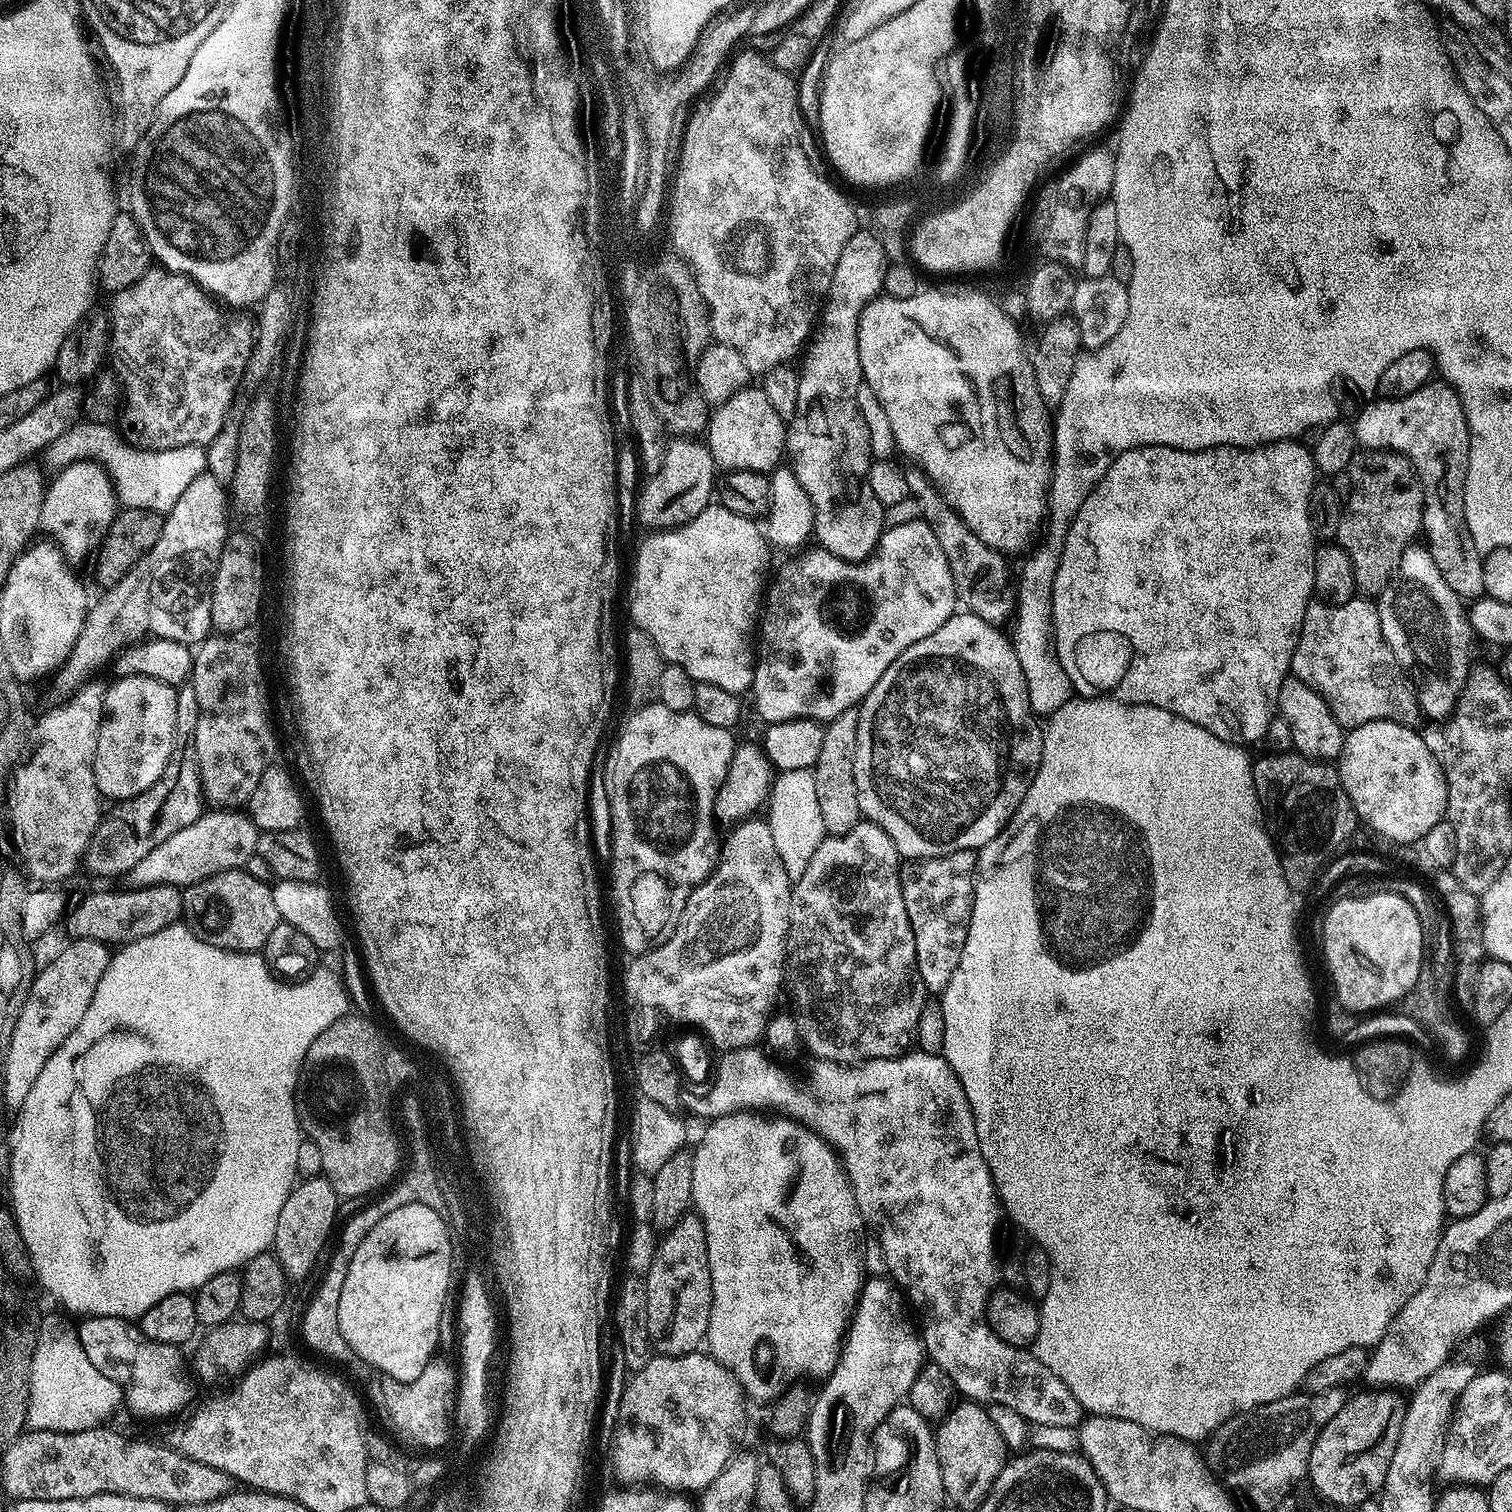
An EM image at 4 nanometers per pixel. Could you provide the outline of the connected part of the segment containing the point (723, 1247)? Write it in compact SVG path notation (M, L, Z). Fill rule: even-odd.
M745 1110L743 1112L736 1112L732 1116L719 1116L719 1118L711 1121L711 1123L707 1125L708 1129L701 1134L700 1141L697 1142L696 1148L694 1147L694 1151L692 1152L692 1157L694 1158L694 1194L692 1195L692 1203L700 1219L704 1222L704 1229L706 1230L706 1250L708 1251L708 1257L710 1258L710 1282L712 1283L712 1289L714 1290L714 1298L712 1299L712 1306L710 1308L710 1326L708 1327L708 1335L706 1337L706 1348L711 1355L716 1357L719 1364L726 1366L736 1375L737 1379L740 1381L741 1388L745 1390L751 1389L750 1386L752 1384L750 1379L744 1377L746 1372L766 1382L778 1377L784 1386L791 1385L793 1381L800 1378L800 1375L802 1375L803 1372L821 1372L821 1374L831 1372L834 1365L836 1365L837 1358L840 1357L844 1334L848 1331L848 1322L852 1319L852 1312L856 1308L856 1300L860 1296L862 1281L866 1276L862 1267L862 1245L866 1235L866 1221L864 1217L860 1215L858 1202L854 1198L854 1190L850 1186L848 1175L844 1172L844 1166L841 1164L840 1158L836 1154L836 1149L833 1148L832 1145L826 1143L819 1133L809 1127L807 1123L805 1123L806 1125L799 1124L798 1121L787 1120L784 1116L762 1115L766 1114L761 1114L756 1110ZM759 1344L765 1344L765 1346L772 1351L772 1364L766 1365L765 1368L752 1361L752 1355L755 1354L756 1347L758 1347Z

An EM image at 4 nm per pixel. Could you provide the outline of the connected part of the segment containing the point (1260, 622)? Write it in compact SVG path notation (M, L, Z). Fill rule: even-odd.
M1279 440L1276 444L1265 444L1259 448L1207 448L1201 452L1178 450L1170 446L1142 446L1134 450L1119 452L1110 462L1106 474L1086 494L1086 502L1082 502L1078 514L1074 514L1074 522L1070 522L1070 530L1066 534L1066 546L1062 546L1062 558L1058 562L1058 574L1054 574L1052 587L1052 635L1056 645L1056 657L1062 662L1062 670L1066 670L1066 678L1070 678L1073 693L1080 698L1111 698L1121 700L1124 704L1145 704L1158 706L1158 710L1170 710L1170 714L1178 714L1178 718L1186 718L1186 722L1194 722L1194 726L1202 726L1202 730L1210 730L1214 738L1222 738L1222 742L1230 742L1241 746L1260 744L1272 717L1277 715L1278 690L1282 690L1282 682L1289 679L1292 666L1294 646L1298 646L1298 634L1302 630L1302 618L1306 618L1308 605L1313 603L1316 587L1314 586L1314 554L1318 547L1317 537L1312 534L1308 503L1312 487L1318 483L1316 463L1312 461L1309 445L1296 440Z

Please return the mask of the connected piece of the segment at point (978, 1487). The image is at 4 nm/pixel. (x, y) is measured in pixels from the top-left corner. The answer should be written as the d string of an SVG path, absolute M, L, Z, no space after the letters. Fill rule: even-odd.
M960 1402L935 1425L938 1466L942 1466L944 1495L960 1508L975 1510L988 1497L998 1474L1010 1459L1010 1450L998 1434L998 1426L990 1422L987 1407L975 1402Z

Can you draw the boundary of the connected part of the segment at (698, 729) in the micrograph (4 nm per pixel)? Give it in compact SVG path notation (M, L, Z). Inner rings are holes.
M653 702L638 707L638 713L636 720L632 720L632 724L628 724L628 732L624 732L620 737L620 756L611 760L610 763L612 777L608 780L608 800L612 803L612 892L620 899L616 904L614 919L622 926L626 940L632 946L654 950L659 944L666 942L666 938L670 938L670 934L674 934L674 930L682 918L682 910L686 910L686 902L690 898L690 894L716 867L718 840L716 844L716 834L712 830L712 828L714 829L712 807L714 806L717 785L711 784L708 780L719 782L726 778L734 739L732 740L733 733L729 729L710 726L710 722L702 722L702 718L697 716L695 711L675 712L662 706L659 702Z

